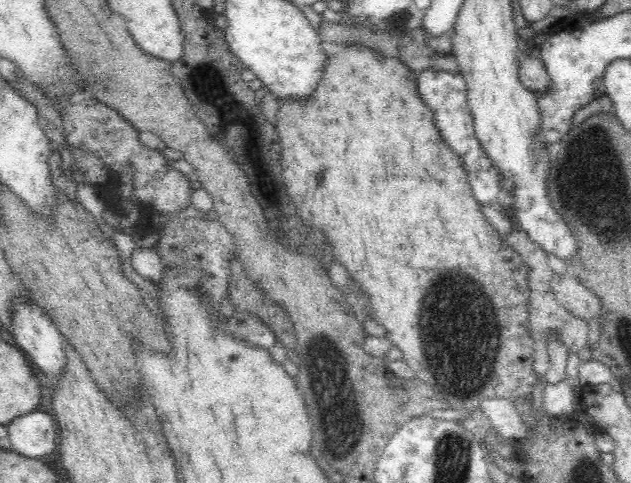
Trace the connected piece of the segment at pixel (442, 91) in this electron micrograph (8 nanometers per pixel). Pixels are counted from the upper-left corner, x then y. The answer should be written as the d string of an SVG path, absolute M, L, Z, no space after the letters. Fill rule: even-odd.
M425 68L417 75L418 93L422 101L434 111L434 123L442 135L442 139L458 153L472 189L474 198L482 206L502 207L505 200L505 192L502 188L502 175L498 167L492 163L488 153L482 149L476 133L474 133L474 117L470 113L467 103L466 81L460 73L442 71L440 69Z

